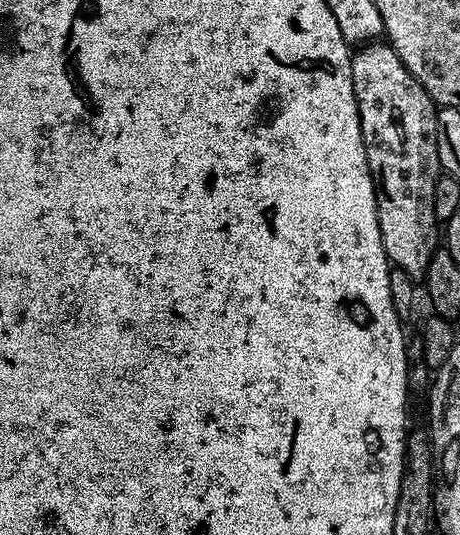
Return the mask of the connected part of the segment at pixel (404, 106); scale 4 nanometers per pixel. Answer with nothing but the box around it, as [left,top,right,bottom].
[350,42,440,282]

